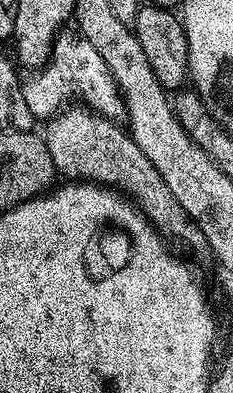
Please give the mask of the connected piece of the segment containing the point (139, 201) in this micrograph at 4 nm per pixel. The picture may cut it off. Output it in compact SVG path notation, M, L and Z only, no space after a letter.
M71 104L54 115L46 126L49 154L56 171L67 177L64 179L110 186L130 198L164 239L180 242L195 254L207 250L207 241L199 225L188 216L185 208L181 208L181 204L177 204L173 192L169 192L165 180L161 180L161 172L153 168L153 160L137 148L130 133L116 119L97 114L85 105Z

